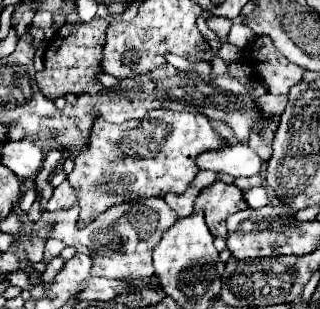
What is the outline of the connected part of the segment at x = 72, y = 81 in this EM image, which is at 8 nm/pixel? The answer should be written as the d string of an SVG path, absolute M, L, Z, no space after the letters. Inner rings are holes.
M95 16L91 22L77 22L77 24L63 24L47 42L45 50L45 68L37 72L37 84L45 98L55 100L67 94L89 94L99 96L107 88L99 84L97 76L103 74L101 70L101 54L105 46L105 30L109 22Z

